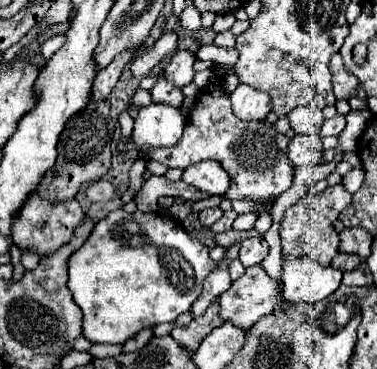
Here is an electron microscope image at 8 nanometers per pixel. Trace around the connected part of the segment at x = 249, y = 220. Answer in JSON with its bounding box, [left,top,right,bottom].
[234,212,256,230]

